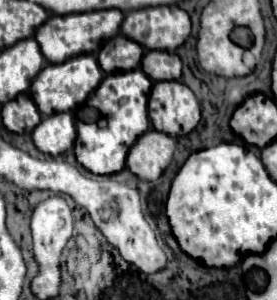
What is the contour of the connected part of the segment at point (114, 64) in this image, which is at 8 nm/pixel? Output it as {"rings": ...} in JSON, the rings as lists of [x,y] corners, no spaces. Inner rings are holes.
{"rings":[[[117,34],[117,38],[111,38],[97,56],[101,70],[107,74],[133,70],[139,66],[141,58],[143,58],[143,48],[137,42],[125,38],[123,34]]]}

